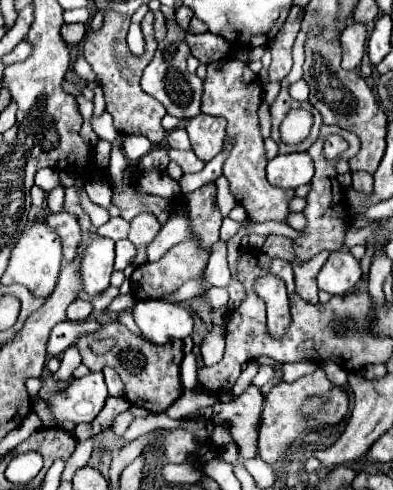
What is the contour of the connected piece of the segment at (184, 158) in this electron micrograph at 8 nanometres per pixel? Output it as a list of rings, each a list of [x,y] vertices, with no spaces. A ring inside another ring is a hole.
[[[169,149],[168,157],[170,161],[176,161],[184,173],[196,173],[204,167],[204,161],[200,161],[194,151],[176,151],[176,149]]]

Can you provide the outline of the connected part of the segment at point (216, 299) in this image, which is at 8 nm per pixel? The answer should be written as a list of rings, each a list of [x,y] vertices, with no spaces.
[[[222,287],[208,289],[208,293],[204,297],[206,297],[206,301],[208,301],[208,305],[212,309],[220,309],[220,307],[226,307],[228,305],[228,291],[222,289]]]

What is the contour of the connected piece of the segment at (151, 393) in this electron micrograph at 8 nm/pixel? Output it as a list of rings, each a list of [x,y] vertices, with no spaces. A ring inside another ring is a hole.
[[[118,321],[108,323],[102,327],[102,331],[92,333],[92,335],[84,335],[78,339],[76,343],[82,351],[82,363],[90,369],[90,371],[102,371],[104,367],[112,367],[116,369],[116,373],[120,375],[120,379],[126,385],[126,399],[136,405],[136,407],[144,407],[150,413],[162,413],[166,411],[184,391],[182,383],[180,383],[180,363],[184,359],[184,351],[178,349],[178,371],[176,371],[176,351],[172,347],[172,343],[168,345],[152,345],[150,341],[130,333],[124,325],[120,325]],[[98,339],[114,339],[114,347],[108,353],[96,355],[90,349],[92,341]]]

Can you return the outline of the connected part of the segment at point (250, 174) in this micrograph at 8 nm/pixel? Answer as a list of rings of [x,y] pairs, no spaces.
[[[226,57],[218,63],[208,65],[208,73],[204,79],[204,93],[202,93],[202,113],[224,117],[228,121],[226,135],[232,139],[232,149],[224,161],[224,177],[230,183],[230,191],[240,203],[248,217],[254,223],[260,221],[284,221],[288,215],[288,201],[294,197],[294,191],[276,189],[266,181],[266,151],[264,139],[260,135],[258,125],[258,107],[262,103],[262,83],[256,73],[248,67],[248,63]]]

